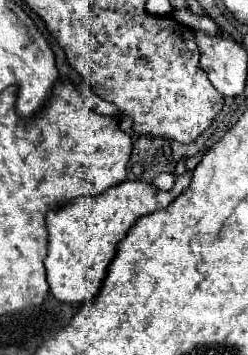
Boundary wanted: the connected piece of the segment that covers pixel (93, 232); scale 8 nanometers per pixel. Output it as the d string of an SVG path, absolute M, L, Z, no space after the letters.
M191 172L175 176L175 186L171 192L161 192L151 182L143 178L125 180L99 196L83 196L71 200L59 210L47 214L49 228L49 254L45 258L45 272L49 272L49 290L61 302L83 304L91 300L107 276L107 266L115 258L117 244L125 238L133 222L149 212L167 208L191 182Z

